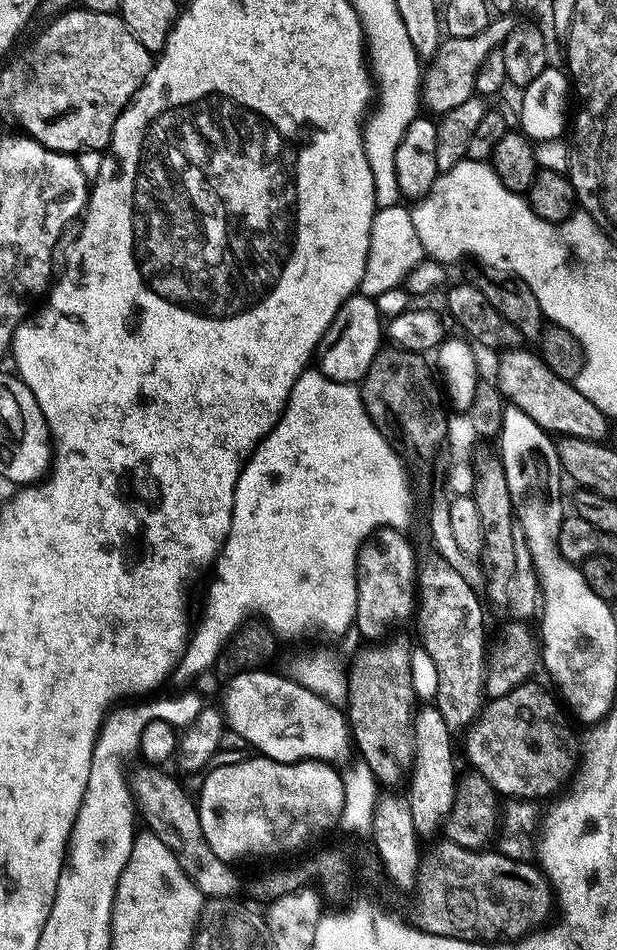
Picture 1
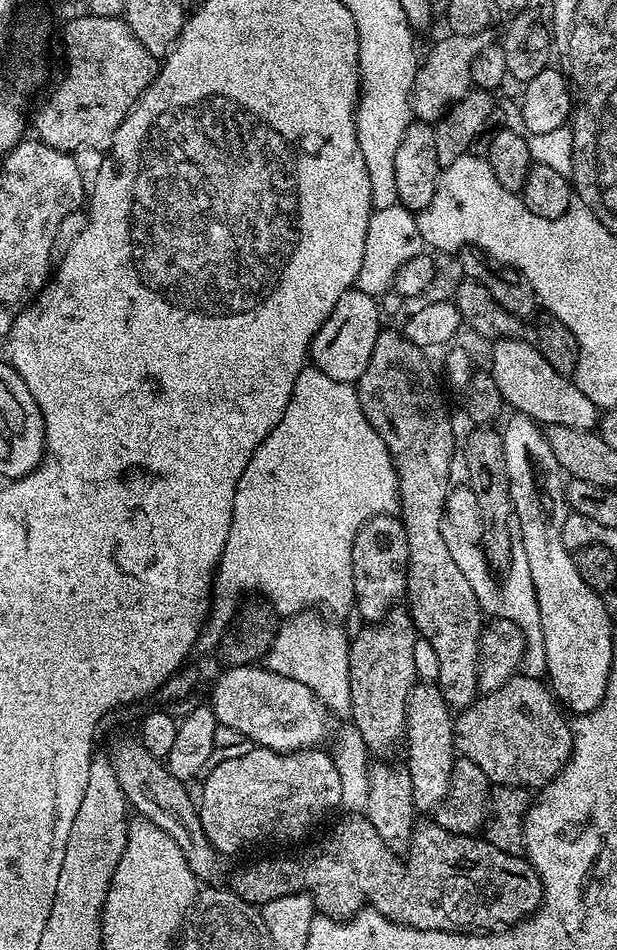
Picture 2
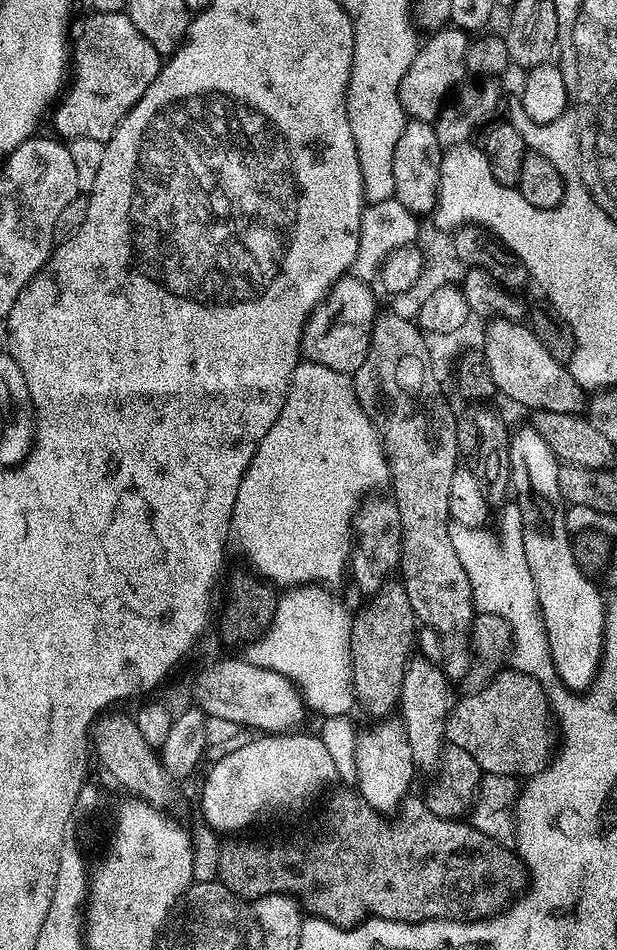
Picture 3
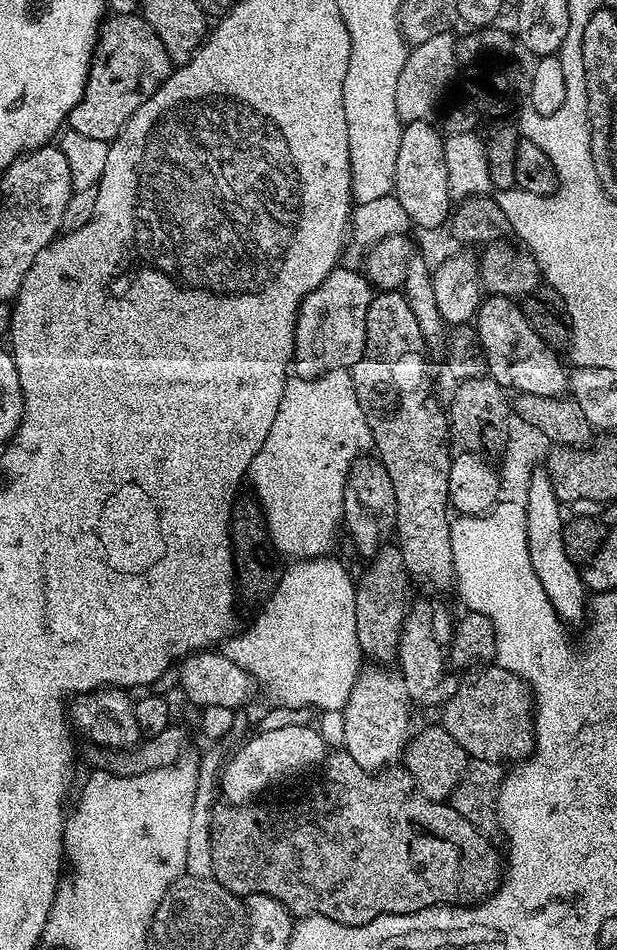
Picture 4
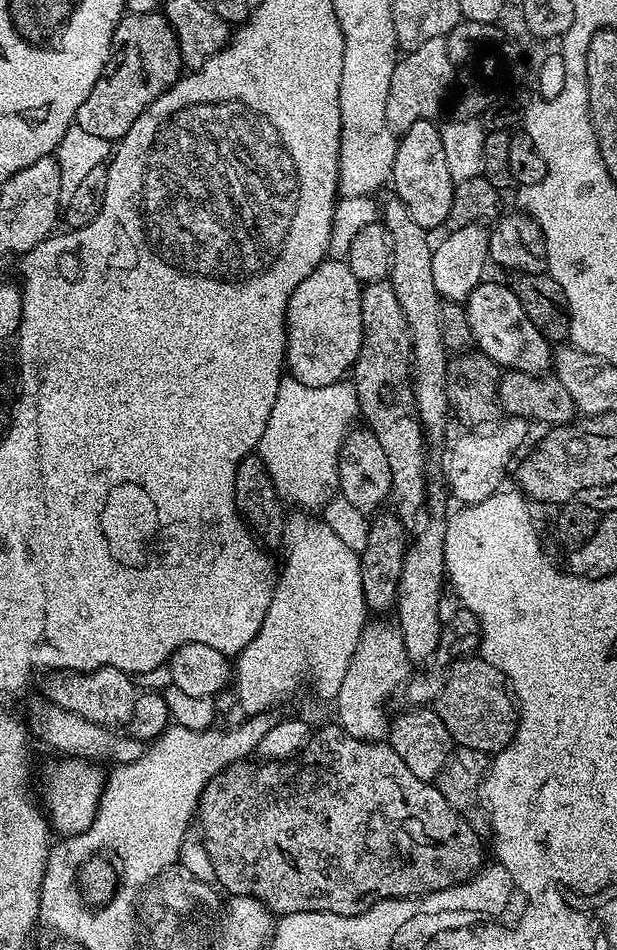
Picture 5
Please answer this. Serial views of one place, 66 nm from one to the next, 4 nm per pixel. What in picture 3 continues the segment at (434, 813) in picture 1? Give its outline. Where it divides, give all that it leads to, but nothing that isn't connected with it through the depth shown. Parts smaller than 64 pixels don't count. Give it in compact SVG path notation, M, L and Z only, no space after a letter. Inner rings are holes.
M425 658L409 659L400 687L398 710L402 712L400 716L408 734L412 761L416 763L417 769L435 769L436 763L440 761L440 751L446 743L444 734L446 722L454 703L454 695L452 696L448 687L450 687L448 675L445 674L443 667L438 666L437 661Z

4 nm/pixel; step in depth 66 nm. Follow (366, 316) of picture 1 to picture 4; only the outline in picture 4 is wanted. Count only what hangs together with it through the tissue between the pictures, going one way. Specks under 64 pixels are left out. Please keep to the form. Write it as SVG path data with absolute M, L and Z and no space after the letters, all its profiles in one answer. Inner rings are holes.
M336 267L300 304L294 330L292 364L295 375L321 376L339 368L351 370L366 346L366 310L374 288L367 277L354 269Z

